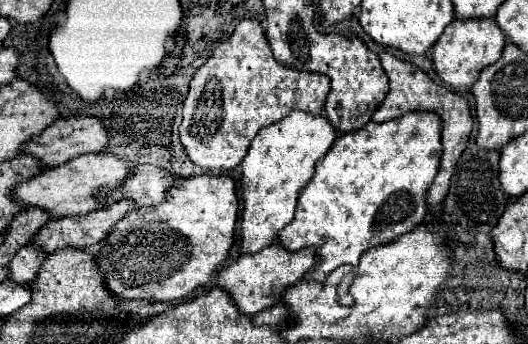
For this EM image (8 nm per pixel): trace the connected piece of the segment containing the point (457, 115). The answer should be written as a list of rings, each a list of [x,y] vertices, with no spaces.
[[[381,52],[379,58],[381,58],[385,74],[389,76],[389,94],[383,100],[383,104],[377,108],[377,112],[373,114],[373,122],[385,122],[385,120],[393,120],[397,116],[403,116],[407,112],[423,112],[423,110],[439,114],[439,118],[443,122],[443,128],[441,128],[443,156],[441,156],[439,172],[435,176],[433,184],[429,186],[429,208],[437,210],[443,204],[443,200],[445,200],[445,196],[449,192],[449,180],[451,180],[451,176],[455,172],[455,164],[457,164],[459,156],[463,154],[463,150],[467,146],[467,140],[469,140],[469,134],[471,134],[471,128],[473,128],[469,104],[461,94],[449,92],[445,86],[435,84],[423,70],[415,68],[413,64],[403,62],[403,60],[395,58],[389,52]]]

